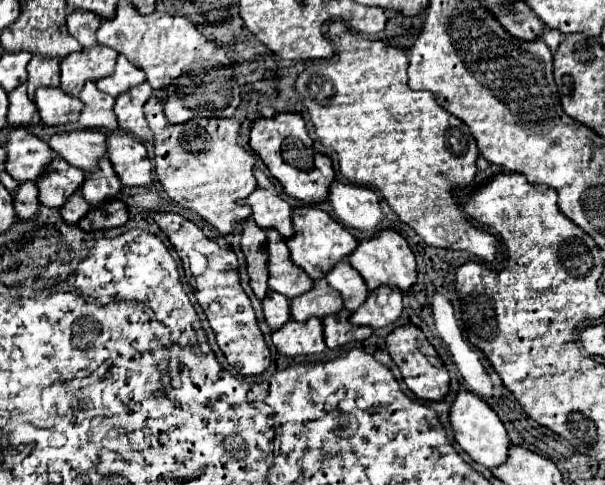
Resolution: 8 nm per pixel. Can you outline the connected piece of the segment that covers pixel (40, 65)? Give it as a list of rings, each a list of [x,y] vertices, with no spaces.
[[[31,58],[31,62],[27,64],[27,94],[31,94],[31,100],[33,100],[33,94],[39,86],[59,86],[59,58]]]

